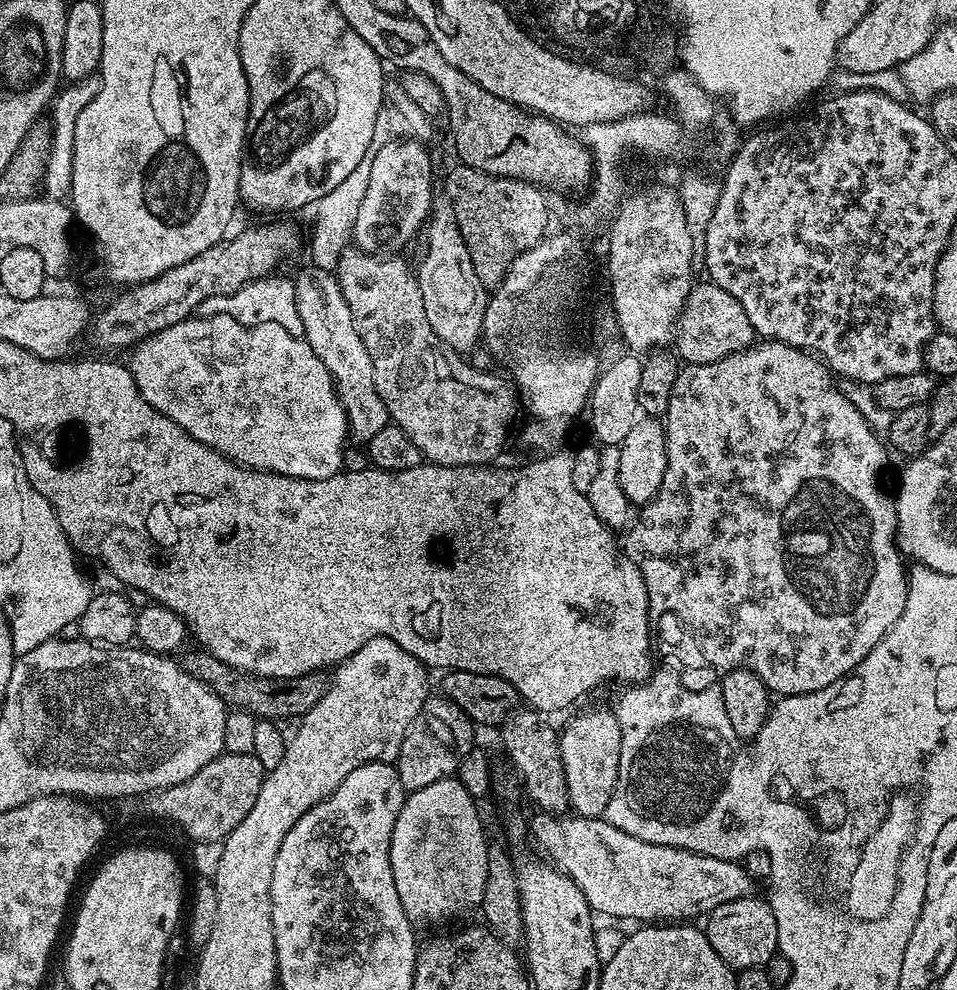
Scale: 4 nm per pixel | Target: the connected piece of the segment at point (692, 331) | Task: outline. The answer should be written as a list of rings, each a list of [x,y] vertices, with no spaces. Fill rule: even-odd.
[[[711,282],[693,283],[686,297],[684,308],[677,317],[674,327],[674,352],[684,364],[709,364],[718,362],[743,348],[749,348],[758,334],[746,318],[746,310],[742,310],[742,302],[734,298],[722,286]]]

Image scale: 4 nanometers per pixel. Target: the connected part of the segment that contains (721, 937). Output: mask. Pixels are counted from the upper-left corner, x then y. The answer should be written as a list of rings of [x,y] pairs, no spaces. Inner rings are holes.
[[[747,896],[745,899],[736,899],[734,902],[726,902],[721,906],[716,906],[715,910],[707,913],[706,926],[704,925],[704,933],[710,946],[714,948],[714,952],[727,965],[735,971],[742,969],[765,967],[770,958],[777,955],[779,948],[778,944],[778,924],[777,918],[774,917],[774,912],[771,903],[767,899],[760,899],[759,896]]]

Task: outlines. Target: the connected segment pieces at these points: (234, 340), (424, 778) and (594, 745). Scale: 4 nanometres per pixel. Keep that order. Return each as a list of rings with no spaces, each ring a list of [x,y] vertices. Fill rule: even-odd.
[[[193,315],[191,318],[178,322],[153,336],[147,336],[145,340],[140,341],[131,349],[132,377],[142,394],[142,398],[146,398],[146,402],[150,402],[150,406],[154,406],[154,410],[158,410],[162,414],[166,414],[166,418],[178,422],[178,426],[182,426],[182,430],[186,430],[186,434],[198,438],[198,442],[210,446],[215,452],[221,450],[226,450],[226,453],[230,452],[230,460],[232,460],[232,454],[234,457],[238,456],[238,464],[242,458],[242,465],[245,462],[254,462],[254,468],[257,468],[259,472],[277,472],[283,476],[306,478],[307,480],[321,480],[339,474],[344,468],[346,437],[349,435],[348,425],[344,415],[344,407],[340,404],[340,398],[336,394],[336,385],[331,374],[326,370],[326,366],[318,364],[318,354],[314,354],[314,350],[310,350],[310,346],[304,339],[290,334],[290,330],[282,330],[282,326],[278,326],[274,322],[266,322],[248,328],[242,322],[229,316],[200,315]]]
[[[440,694],[429,695],[408,727],[394,764],[405,791],[413,792],[433,782],[449,779],[459,769],[465,754],[475,745],[474,731],[475,724],[456,703]]]
[[[615,711],[584,712],[562,728],[559,738],[571,811],[577,816],[603,817],[618,778],[622,750],[622,730]]]

